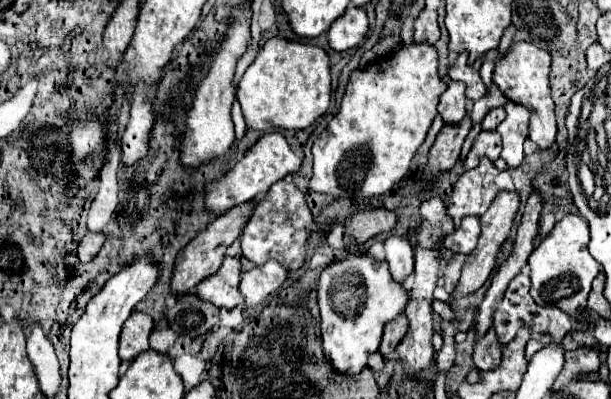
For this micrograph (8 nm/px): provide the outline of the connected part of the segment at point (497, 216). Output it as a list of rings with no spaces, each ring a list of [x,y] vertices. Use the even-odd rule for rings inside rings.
[[[501,191],[493,205],[489,207],[489,211],[485,215],[481,215],[481,239],[479,239],[479,245],[473,253],[469,253],[465,265],[463,265],[463,271],[461,271],[461,279],[459,279],[459,285],[457,285],[457,291],[455,291],[455,297],[461,297],[461,295],[467,295],[471,291],[477,291],[491,275],[491,271],[495,269],[495,263],[497,263],[497,255],[503,247],[503,243],[507,241],[511,229],[513,229],[513,221],[515,221],[515,215],[519,211],[519,193],[517,191]]]

